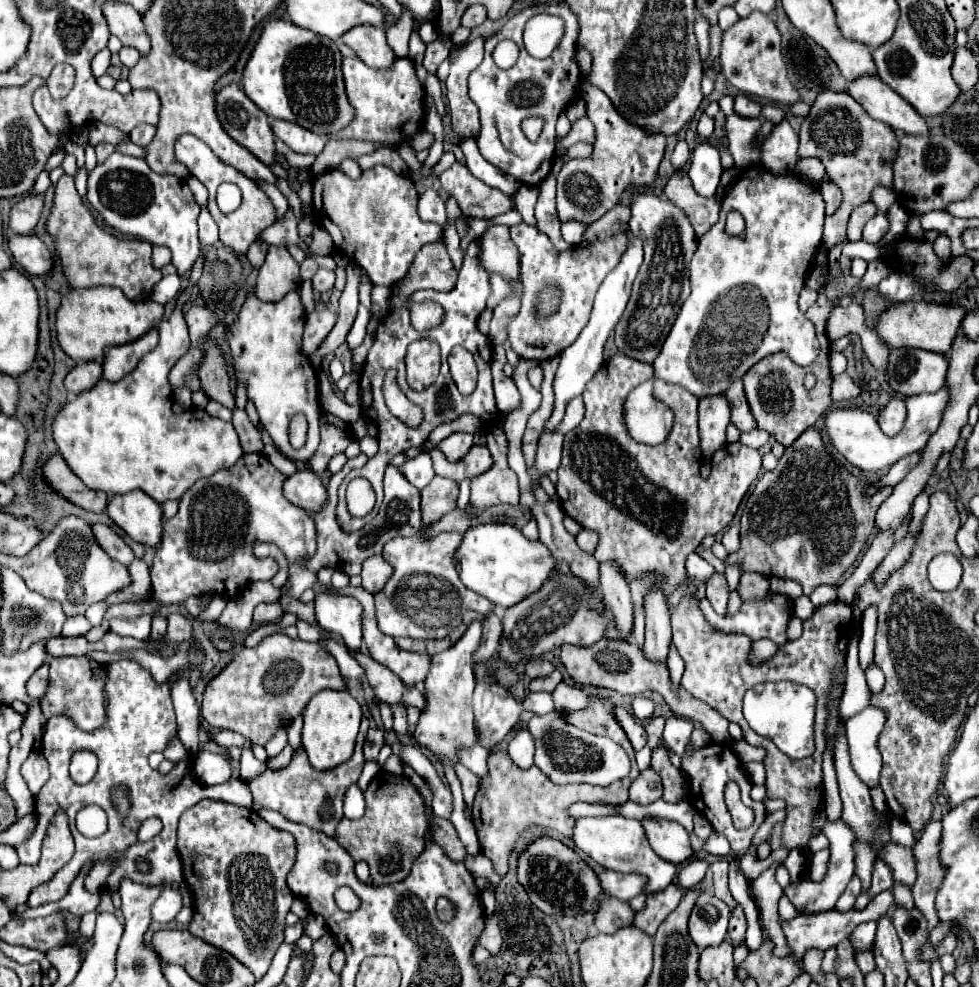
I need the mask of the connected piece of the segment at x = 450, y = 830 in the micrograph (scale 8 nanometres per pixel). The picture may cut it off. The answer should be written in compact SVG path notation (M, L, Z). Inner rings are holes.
M434 818L434 836L438 838L438 842L442 842L444 850L452 854L454 860L464 860L466 856L466 848L462 846L454 826L450 820L444 820L444 818Z

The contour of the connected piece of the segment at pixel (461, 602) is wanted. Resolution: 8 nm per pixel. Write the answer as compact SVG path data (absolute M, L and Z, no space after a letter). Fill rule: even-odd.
M440 532L430 540L410 536L386 542L382 556L394 568L394 574L384 588L374 594L376 622L384 634L392 638L410 636L422 640L444 638L462 622L466 610L476 610L486 616L494 608L486 598L462 586L452 562L452 554L460 540L462 534L458 532Z

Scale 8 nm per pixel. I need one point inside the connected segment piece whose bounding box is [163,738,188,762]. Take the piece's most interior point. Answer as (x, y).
(175, 752)

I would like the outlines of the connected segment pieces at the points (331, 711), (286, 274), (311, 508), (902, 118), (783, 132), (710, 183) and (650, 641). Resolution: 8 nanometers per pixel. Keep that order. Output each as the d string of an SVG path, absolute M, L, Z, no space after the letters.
M322 690L320 694L312 696L310 702L306 704L302 718L304 718L304 728L302 728L302 744L308 752L310 764L316 770L330 770L354 752L354 742L356 734L360 728L360 704L348 694L348 692L336 692L336 690Z
M270 246L266 262L258 270L256 295L263 302L278 302L289 292L300 292L300 266L294 262L286 246Z
M306 468L288 476L284 480L282 492L292 504L304 508L306 512L318 512L326 502L326 490L320 478Z
M860 76L850 82L848 94L858 100L858 104L876 120L882 120L894 130L906 134L926 134L928 126L924 118L896 94L880 76Z
M782 120L764 140L760 164L776 174L794 172L794 166L798 162L796 148L798 148L798 134L786 120Z
M698 142L696 148L692 150L690 166L688 166L688 176L694 184L694 190L698 196L714 196L716 186L720 182L722 166L720 158L714 146L708 142Z
M652 588L644 596L644 612L646 612L644 652L652 662L666 662L670 644L670 614L662 590Z

